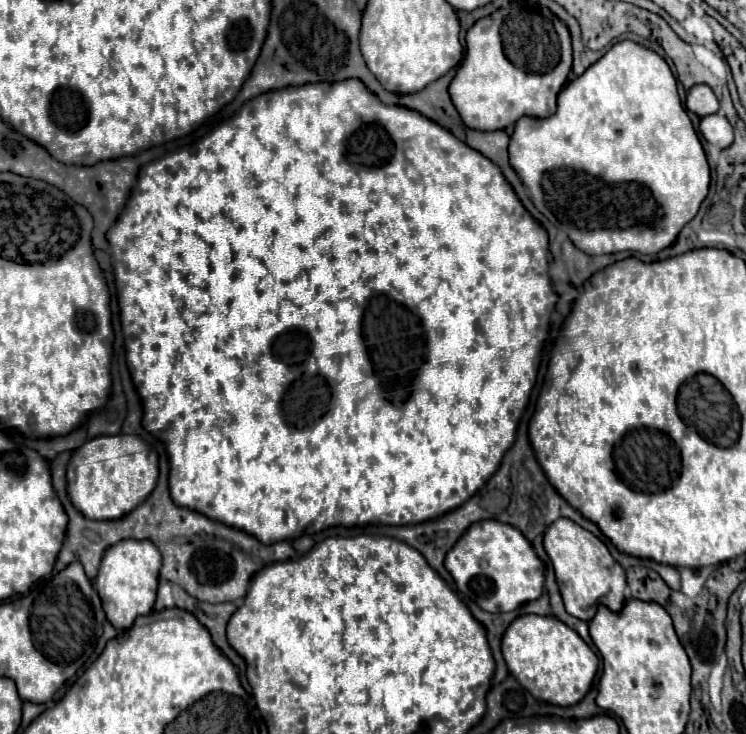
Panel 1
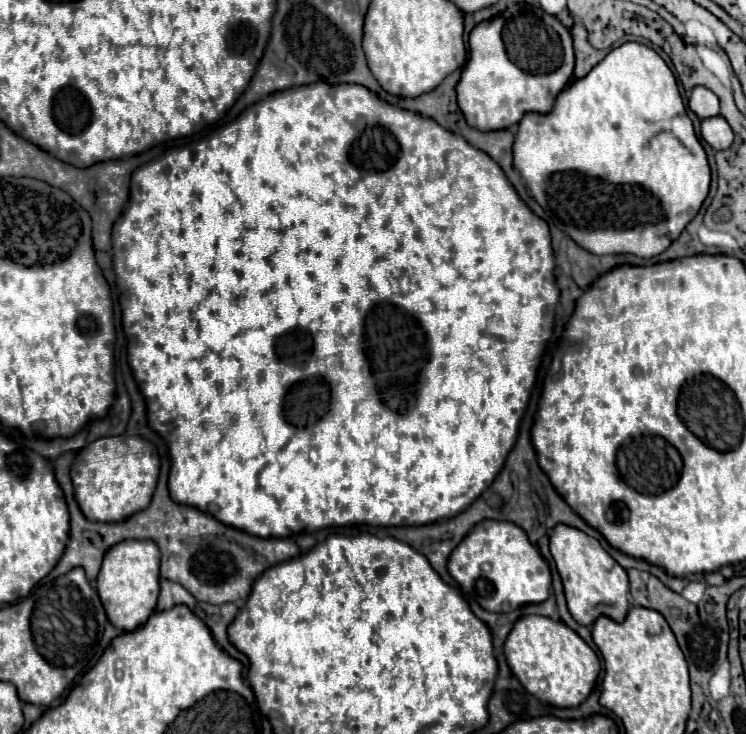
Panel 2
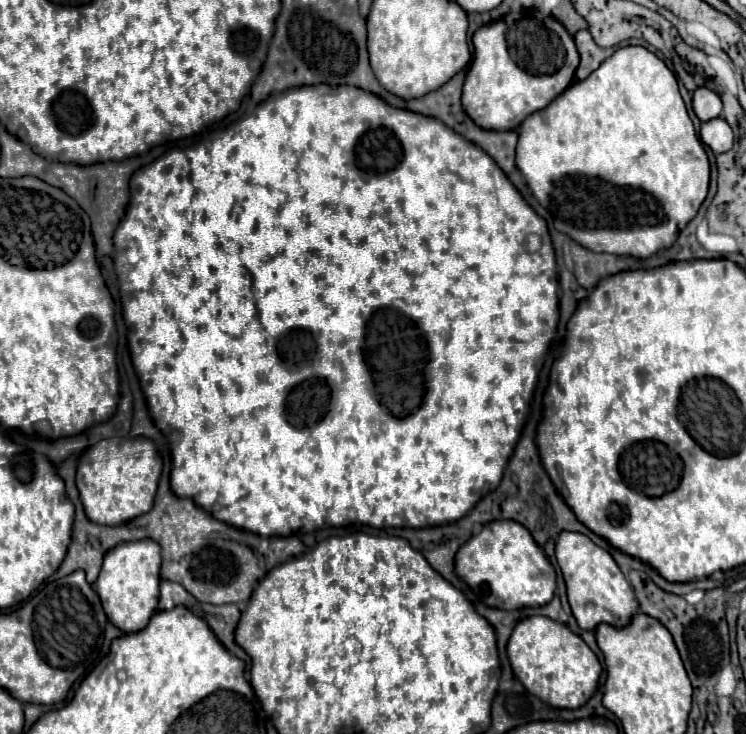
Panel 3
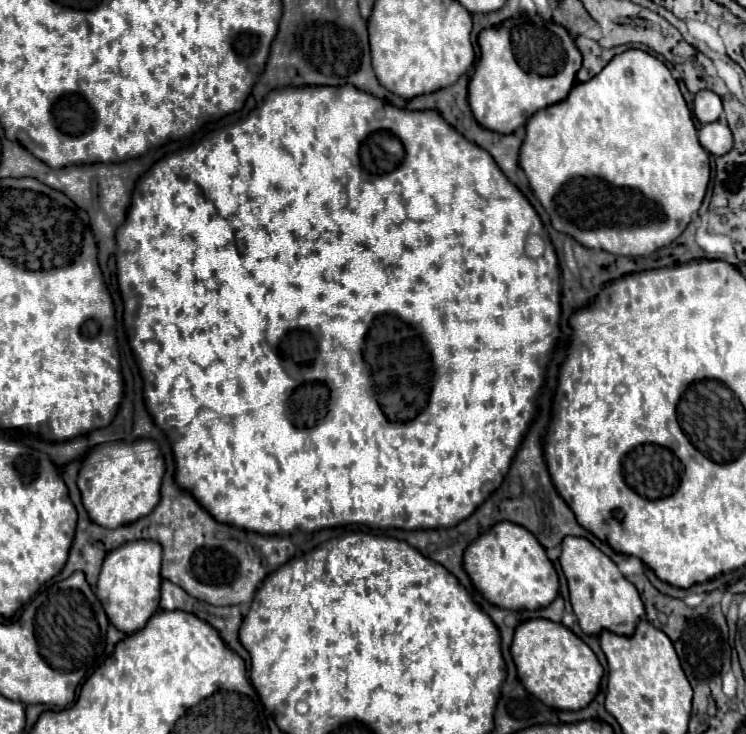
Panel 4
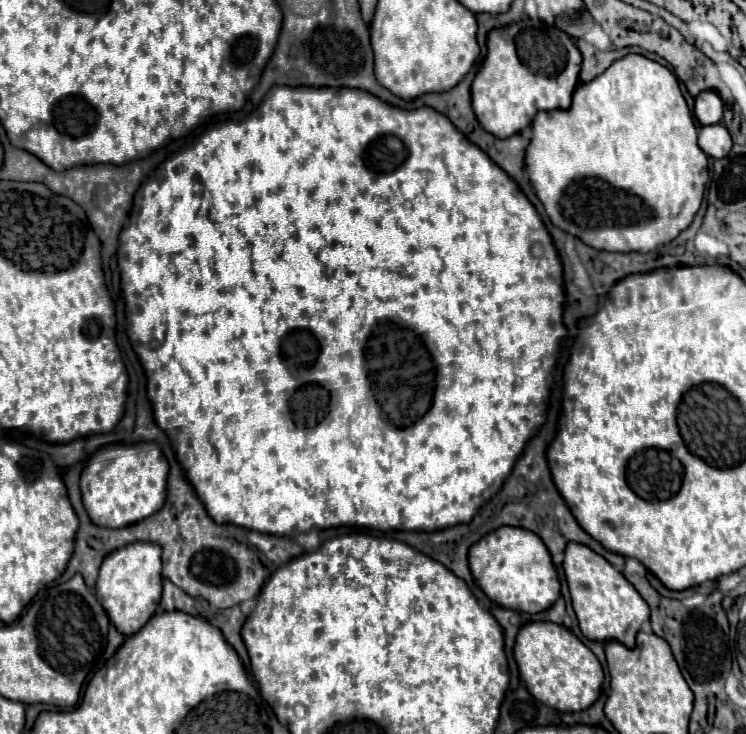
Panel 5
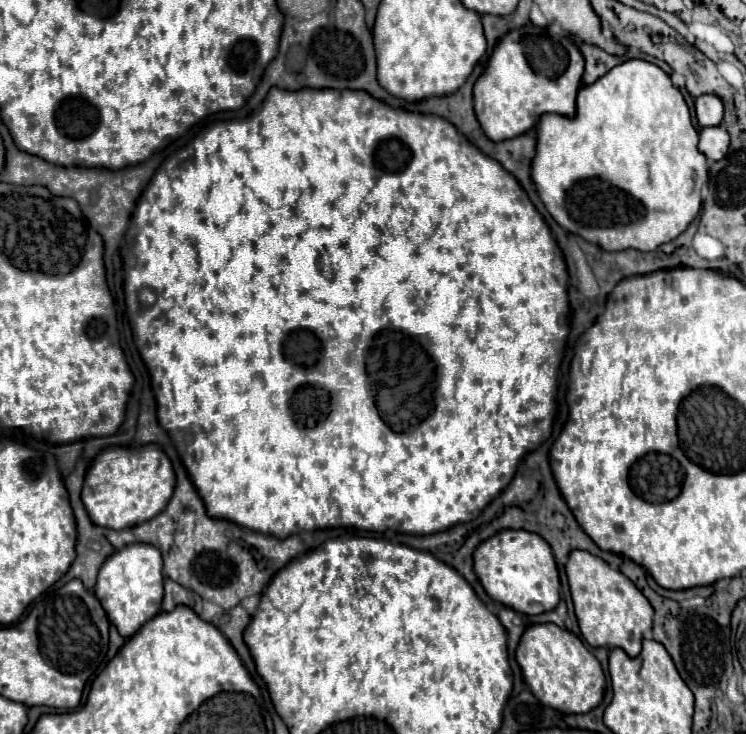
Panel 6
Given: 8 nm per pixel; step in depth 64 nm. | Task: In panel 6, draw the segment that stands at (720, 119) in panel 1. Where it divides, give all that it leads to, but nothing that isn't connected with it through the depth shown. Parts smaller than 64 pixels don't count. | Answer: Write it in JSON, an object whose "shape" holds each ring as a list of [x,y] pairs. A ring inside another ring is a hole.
{"shape":[[[712,126],[712,128],[702,128],[700,130],[700,142],[698,150],[710,158],[710,160],[722,160],[728,152],[730,146],[730,136],[722,126]]]}

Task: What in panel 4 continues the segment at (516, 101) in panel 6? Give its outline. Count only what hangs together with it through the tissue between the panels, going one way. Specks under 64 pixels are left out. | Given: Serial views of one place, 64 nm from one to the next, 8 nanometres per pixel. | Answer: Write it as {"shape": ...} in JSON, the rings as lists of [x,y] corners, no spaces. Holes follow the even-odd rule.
{"shape":[[[542,16],[510,18],[480,32],[478,44],[482,54],[468,84],[468,102],[476,122],[498,134],[512,134],[534,112],[566,100],[582,66],[582,54],[570,34]]]}

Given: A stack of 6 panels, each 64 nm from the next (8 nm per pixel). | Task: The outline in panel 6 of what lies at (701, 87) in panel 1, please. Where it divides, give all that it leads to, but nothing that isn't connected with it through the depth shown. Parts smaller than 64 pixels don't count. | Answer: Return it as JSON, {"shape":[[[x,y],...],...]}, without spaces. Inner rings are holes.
{"shape":[[[704,94],[704,96],[696,98],[696,120],[698,120],[700,128],[720,126],[722,116],[724,116],[724,106],[718,96]]]}

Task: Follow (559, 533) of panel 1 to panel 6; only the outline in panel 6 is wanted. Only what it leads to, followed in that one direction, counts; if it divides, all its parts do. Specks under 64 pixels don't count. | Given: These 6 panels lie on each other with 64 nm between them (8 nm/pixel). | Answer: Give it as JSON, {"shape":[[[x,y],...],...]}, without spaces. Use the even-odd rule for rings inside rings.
{"shape":[[[574,550],[566,564],[566,576],[572,592],[572,602],[580,632],[592,648],[622,648],[636,658],[642,650],[642,640],[652,628],[654,608],[648,598],[622,574],[612,570],[604,560],[590,552]]]}

